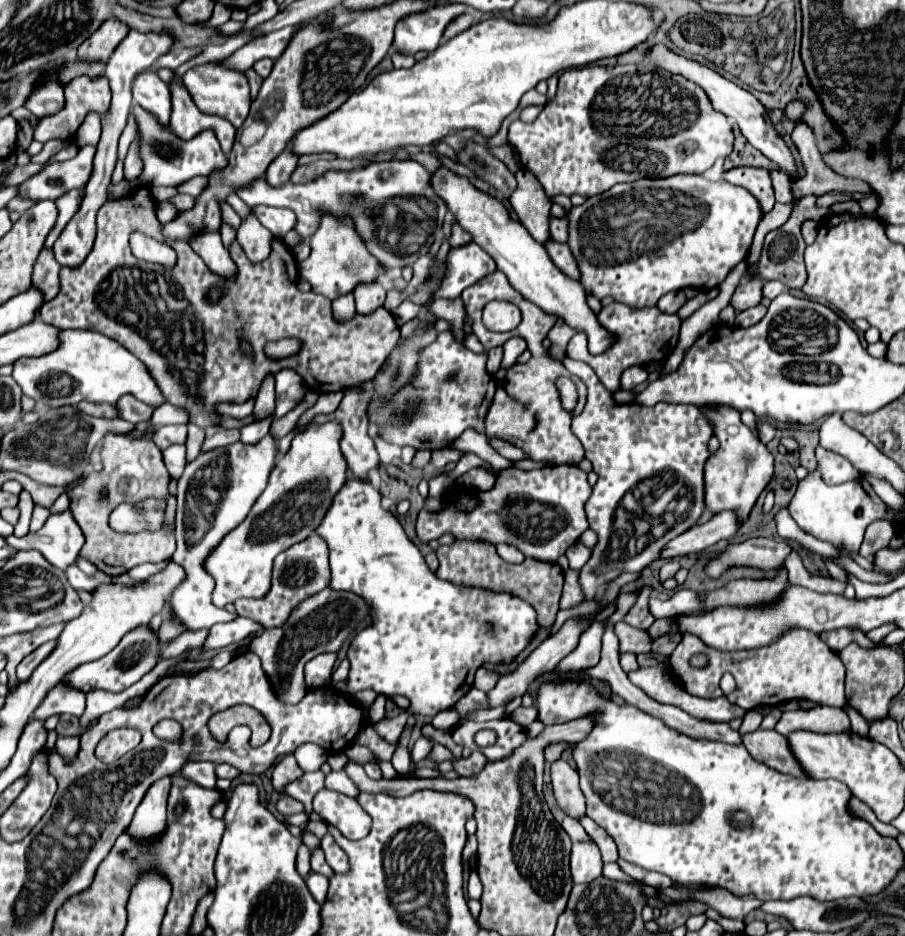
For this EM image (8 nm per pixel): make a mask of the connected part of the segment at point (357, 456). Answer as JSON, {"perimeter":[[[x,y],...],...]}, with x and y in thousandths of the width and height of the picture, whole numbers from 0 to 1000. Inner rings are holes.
{"perimeter":[[[411,407],[401,408],[391,413],[387,413],[380,418],[380,423],[376,429],[375,435],[369,441],[354,442],[347,444],[343,449],[343,453],[360,453],[360,451],[371,450],[378,455],[378,468],[376,468],[376,479],[378,479],[378,485],[385,494],[385,502],[389,504],[391,511],[398,511],[402,513],[404,506],[418,498],[418,485],[413,481],[413,472],[411,468],[407,466],[407,444],[404,444],[404,436],[407,436],[407,429],[409,429],[409,423],[413,419],[413,409]],[[392,413],[400,413],[400,418],[396,420]]]}

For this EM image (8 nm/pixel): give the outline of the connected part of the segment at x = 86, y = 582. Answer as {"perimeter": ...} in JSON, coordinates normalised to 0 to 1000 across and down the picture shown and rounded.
{"perimeter":[[[84,603],[75,605],[73,618],[75,618],[75,622],[77,622],[84,630],[95,630],[95,632],[102,632],[108,624],[119,624],[119,622],[122,622],[122,618],[119,618],[117,613],[113,613],[113,611],[106,611],[104,618],[97,618]]]}

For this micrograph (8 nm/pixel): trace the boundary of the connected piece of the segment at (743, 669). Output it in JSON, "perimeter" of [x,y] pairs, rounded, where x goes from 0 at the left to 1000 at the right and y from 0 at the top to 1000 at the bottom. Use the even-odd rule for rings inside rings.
{"perimeter":[[[875,673],[866,677],[866,682],[862,682],[857,688],[820,697],[796,697],[782,692],[770,679],[756,676],[747,694],[740,701],[740,718],[744,723],[747,722],[751,726],[758,739],[775,746],[800,744],[796,735],[796,724],[800,722],[800,718],[807,718],[813,726],[813,737],[804,741],[804,748],[820,756],[860,754],[877,746],[928,756],[935,752],[933,709],[926,697],[908,688],[904,679],[893,673]],[[768,699],[780,699],[782,712],[764,713],[762,704]]]}

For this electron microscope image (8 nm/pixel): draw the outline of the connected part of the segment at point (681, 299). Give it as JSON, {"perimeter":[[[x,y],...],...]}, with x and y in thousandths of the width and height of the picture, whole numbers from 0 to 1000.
{"perimeter":[[[751,310],[751,312],[740,312],[738,316],[731,316],[731,318],[729,318],[727,329],[729,329],[731,333],[747,335],[747,333],[749,333],[749,329],[751,329],[756,323],[758,323],[758,316],[756,316],[756,312],[754,312],[754,310]]]}

